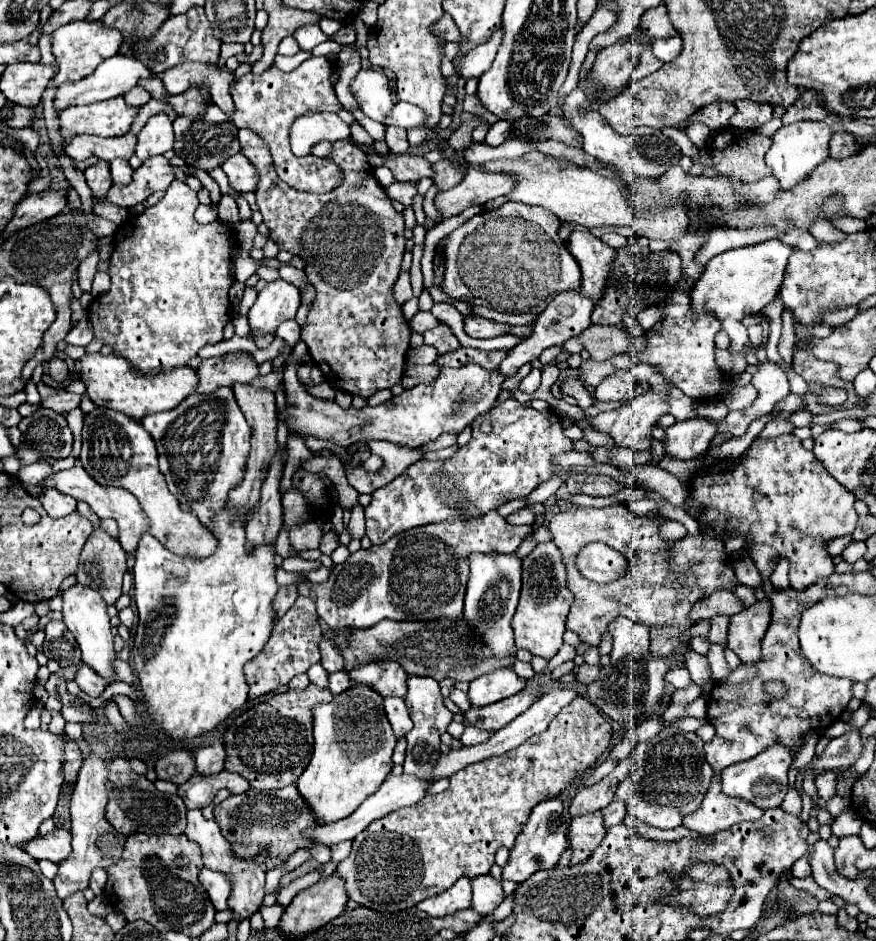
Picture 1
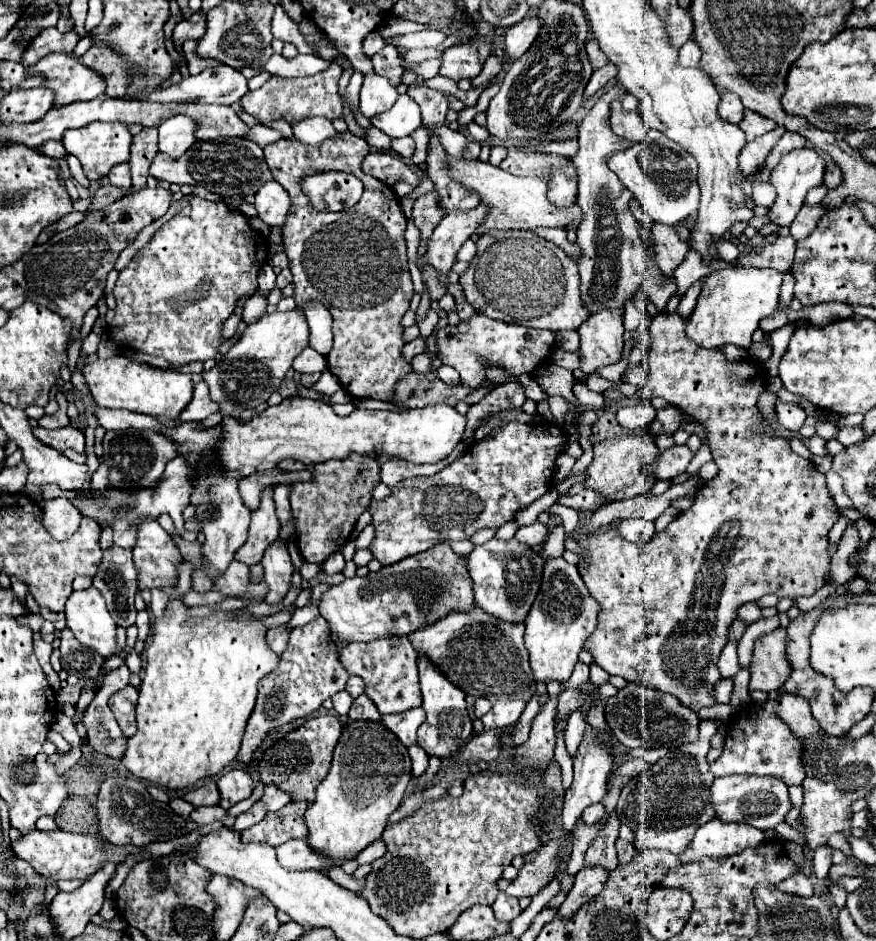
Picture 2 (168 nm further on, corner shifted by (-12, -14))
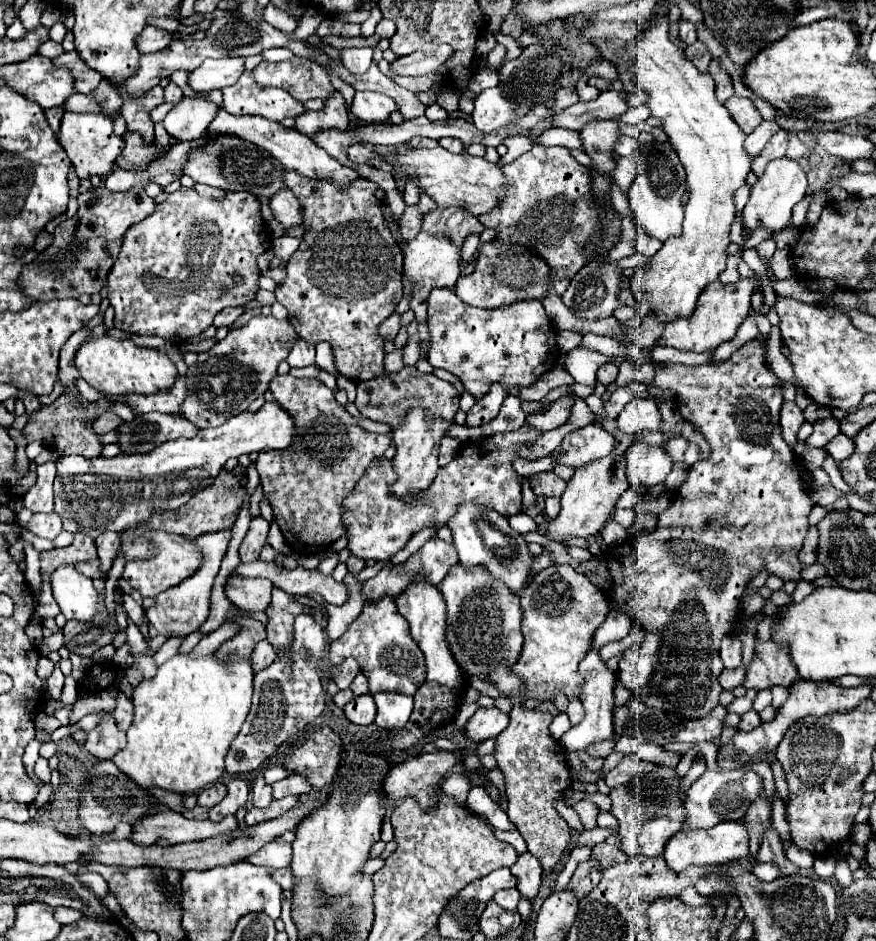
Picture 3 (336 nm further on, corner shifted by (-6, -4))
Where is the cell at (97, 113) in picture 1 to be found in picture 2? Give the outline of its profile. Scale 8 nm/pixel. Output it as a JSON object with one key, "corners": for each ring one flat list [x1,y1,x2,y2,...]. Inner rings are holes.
{"corners":[[97,121,97,123,89,123,85,127,79,127,79,129,65,131,63,145,69,153,73,153,81,161,81,167,89,179,101,179,111,171,113,165,129,159,131,139,133,139,133,135,129,133,129,127,125,123,121,123,121,121,113,121,113,123]]}

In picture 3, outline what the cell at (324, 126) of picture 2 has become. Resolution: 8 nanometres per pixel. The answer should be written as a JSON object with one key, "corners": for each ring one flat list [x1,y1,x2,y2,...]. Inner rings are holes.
{"corners":[[245,71,241,79,223,89,223,109,231,115,259,115,269,121,281,121,285,117,299,117,305,113,303,103,293,97,279,97,273,87,259,87,251,71]]}

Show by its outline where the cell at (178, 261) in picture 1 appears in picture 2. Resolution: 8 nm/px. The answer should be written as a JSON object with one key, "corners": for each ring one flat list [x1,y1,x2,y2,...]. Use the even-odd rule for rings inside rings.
{"corners":[[201,197,191,199,189,205,191,215,175,215,169,219,119,273,115,283,117,309,109,325,109,335,115,343,153,357,163,357,173,369,219,355,223,323,233,315,237,301,257,289,257,273,267,261,267,239,249,229,243,213,229,211,223,201,207,201]]}

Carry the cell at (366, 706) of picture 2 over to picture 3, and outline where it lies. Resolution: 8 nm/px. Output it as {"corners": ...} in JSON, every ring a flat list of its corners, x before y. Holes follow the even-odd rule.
{"corners":[[359,695,345,705,345,715,355,725,371,725,375,719,375,701,371,695]]}

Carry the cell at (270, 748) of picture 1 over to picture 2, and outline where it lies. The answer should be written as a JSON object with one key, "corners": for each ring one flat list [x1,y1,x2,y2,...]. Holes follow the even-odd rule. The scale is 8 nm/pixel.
{"corners":[[317,715,317,717,307,717,305,723,289,731,283,739,275,741,269,749,265,749,263,757,257,761,257,773,259,781,263,785,275,785,283,793,291,795,291,801,307,801,311,803,315,799,315,787,325,779,333,749,337,745,337,739,341,735,341,723,337,715]]}

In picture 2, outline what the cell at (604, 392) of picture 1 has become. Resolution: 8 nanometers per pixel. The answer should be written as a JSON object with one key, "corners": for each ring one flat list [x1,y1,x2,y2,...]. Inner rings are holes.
{"corners":[[641,401,635,405,625,405,617,411,617,421,621,427,629,431,639,431,639,429,649,429,649,423,655,419,655,409,651,401]]}

